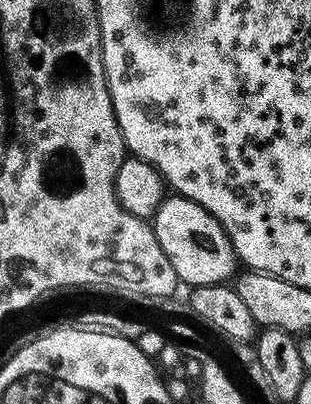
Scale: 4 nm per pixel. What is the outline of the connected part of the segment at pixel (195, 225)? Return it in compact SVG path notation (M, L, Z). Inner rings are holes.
M179 196L165 197L155 207L150 225L156 233L158 244L162 244L162 252L166 252L166 260L170 260L177 279L183 285L185 282L185 287L219 286L237 273L236 249L219 220L210 216L210 212L206 212L197 202Z

